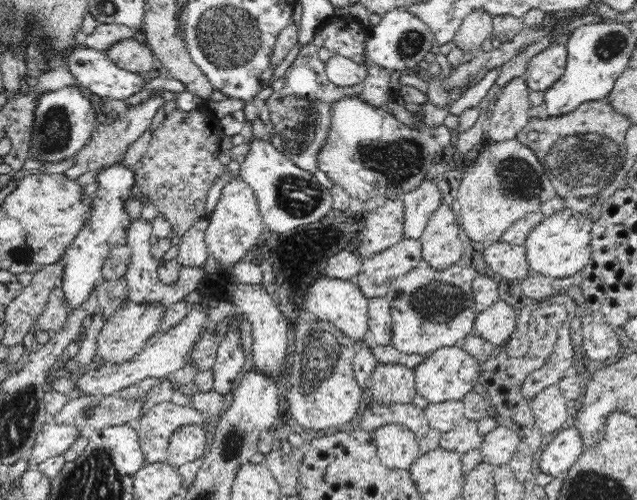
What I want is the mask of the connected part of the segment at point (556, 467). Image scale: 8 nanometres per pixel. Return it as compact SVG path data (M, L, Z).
M575 426L556 431L554 439L541 454L541 471L556 477L563 475L572 468L584 448L583 436Z

